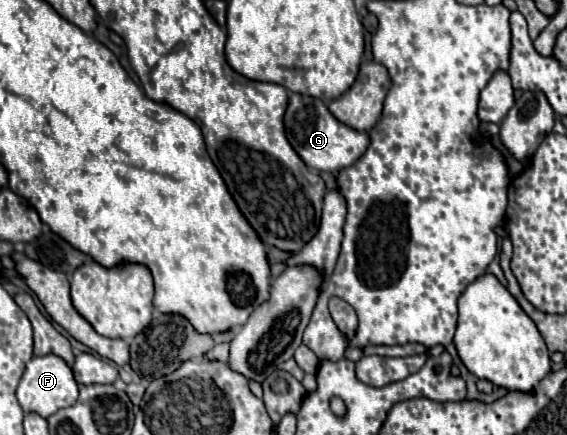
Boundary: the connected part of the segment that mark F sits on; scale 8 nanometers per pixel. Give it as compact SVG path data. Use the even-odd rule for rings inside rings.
M56 354L46 356L32 356L32 360L26 364L26 370L20 378L16 396L20 398L20 406L24 412L36 412L42 418L48 418L60 408L72 406L78 400L78 382L74 380L72 368Z

